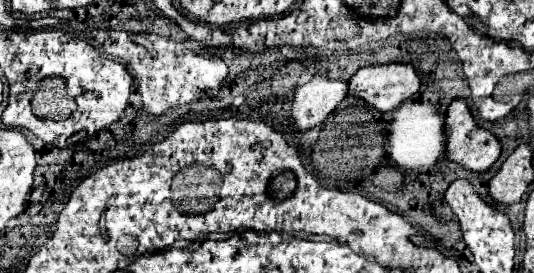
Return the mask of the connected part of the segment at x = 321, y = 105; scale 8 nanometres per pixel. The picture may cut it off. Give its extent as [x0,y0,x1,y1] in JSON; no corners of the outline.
[292,76,348,130]

